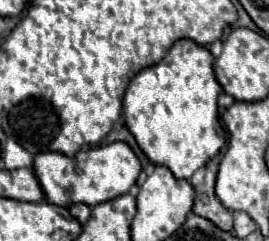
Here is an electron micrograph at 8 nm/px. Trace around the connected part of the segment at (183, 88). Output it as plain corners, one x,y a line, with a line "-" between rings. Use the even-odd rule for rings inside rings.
181,39
161,63
143,69
131,79
123,99
123,119
153,165
165,165
177,179
189,179
225,143
225,131
217,115
217,97
221,91
209,49

